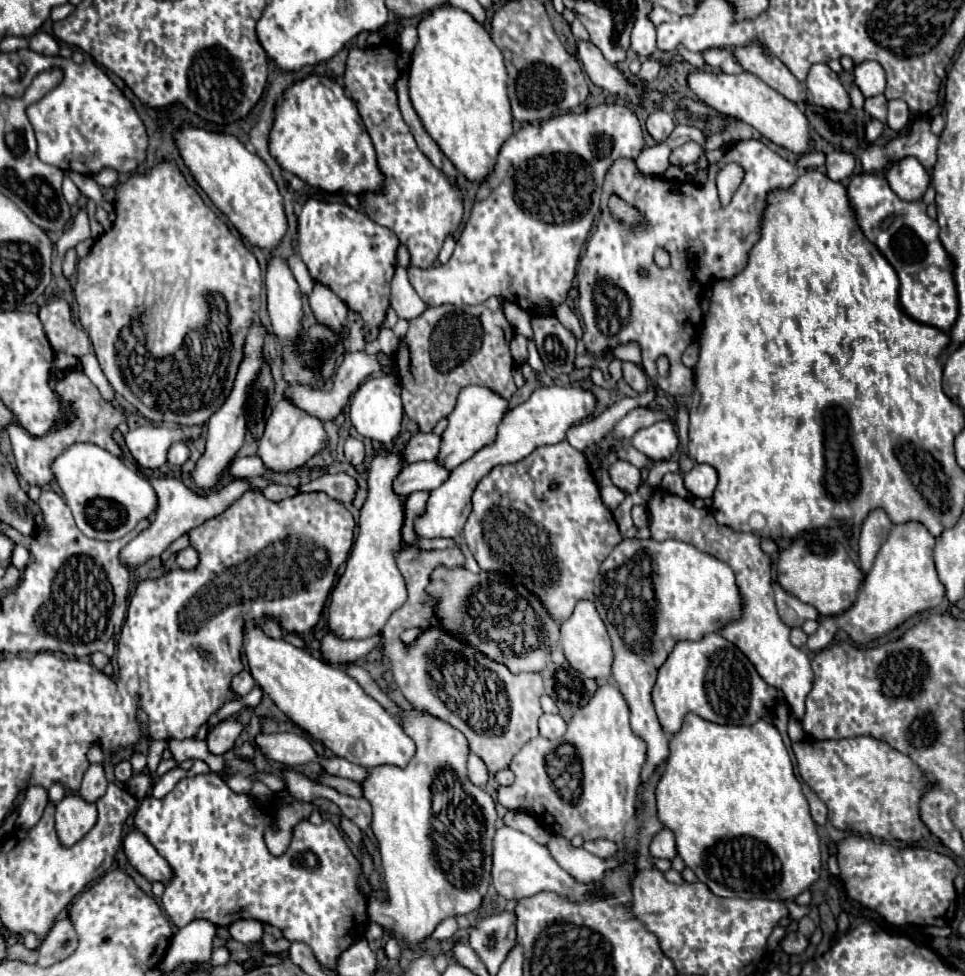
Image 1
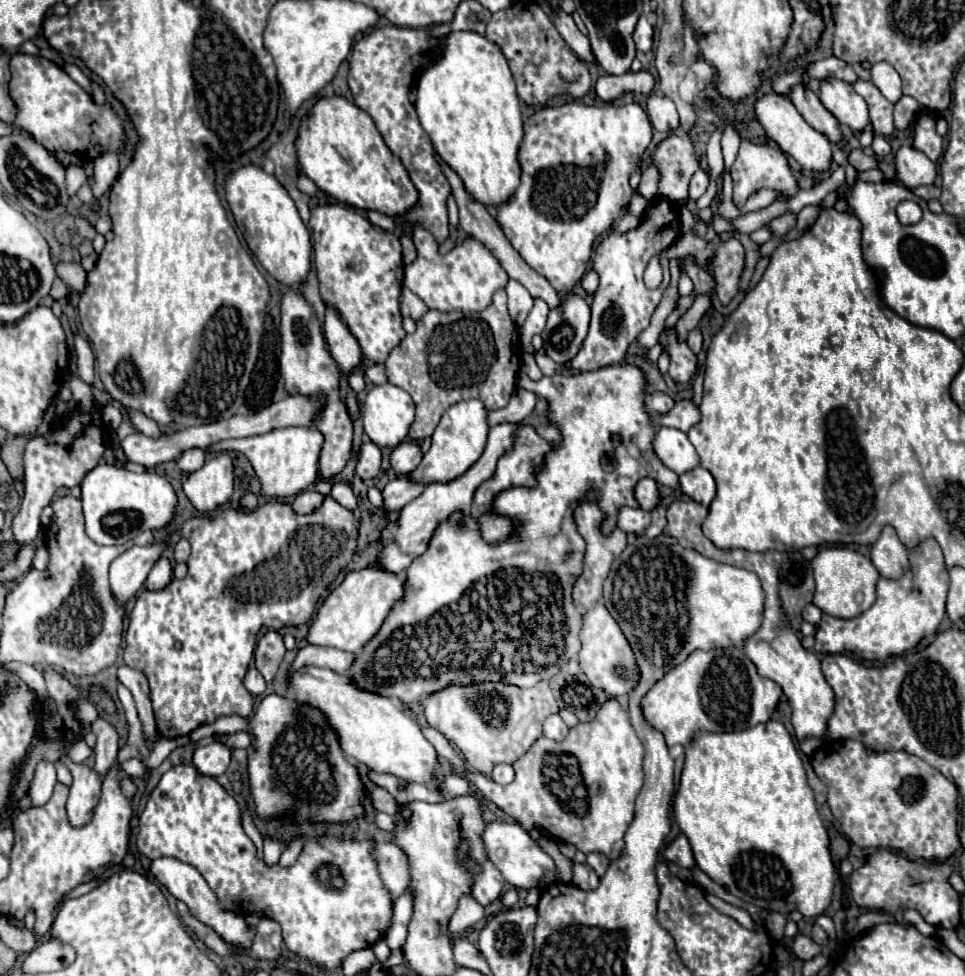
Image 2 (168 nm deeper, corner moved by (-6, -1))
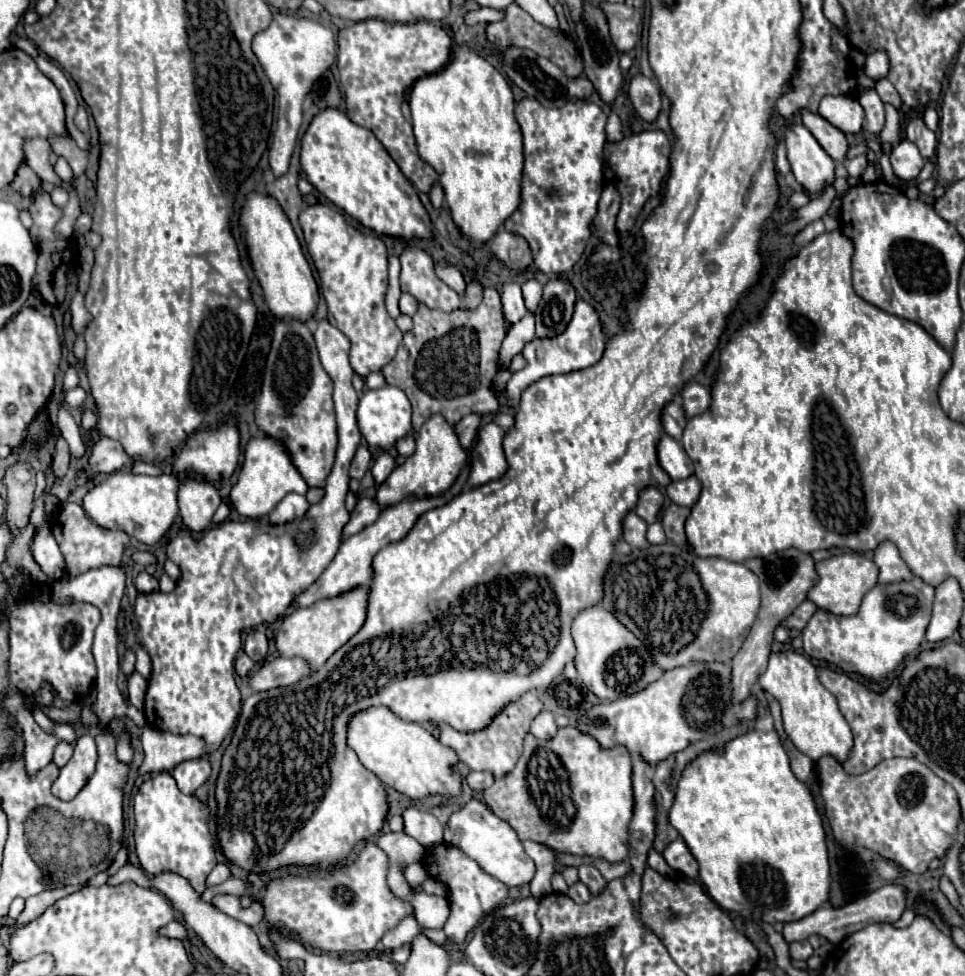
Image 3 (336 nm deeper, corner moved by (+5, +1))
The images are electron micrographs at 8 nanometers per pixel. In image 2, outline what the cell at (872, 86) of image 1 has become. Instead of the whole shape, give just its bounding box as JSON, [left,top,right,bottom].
[871,61,901,103]

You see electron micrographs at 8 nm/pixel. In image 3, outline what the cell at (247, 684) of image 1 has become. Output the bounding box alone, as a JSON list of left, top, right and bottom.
[236,651,254,677]

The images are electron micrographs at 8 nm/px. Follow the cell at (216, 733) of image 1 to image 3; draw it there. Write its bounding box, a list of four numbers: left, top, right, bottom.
[172,757,212,793]

